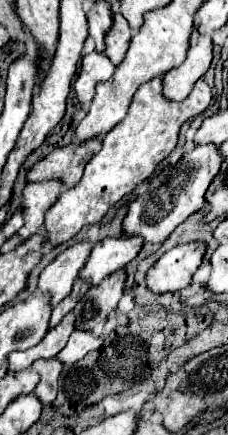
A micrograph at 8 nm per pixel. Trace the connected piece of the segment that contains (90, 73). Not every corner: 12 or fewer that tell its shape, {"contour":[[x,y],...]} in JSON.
{"contour":[[104,53],[84,55],[72,83],[76,99],[86,105],[94,89],[112,77],[114,65]]}

